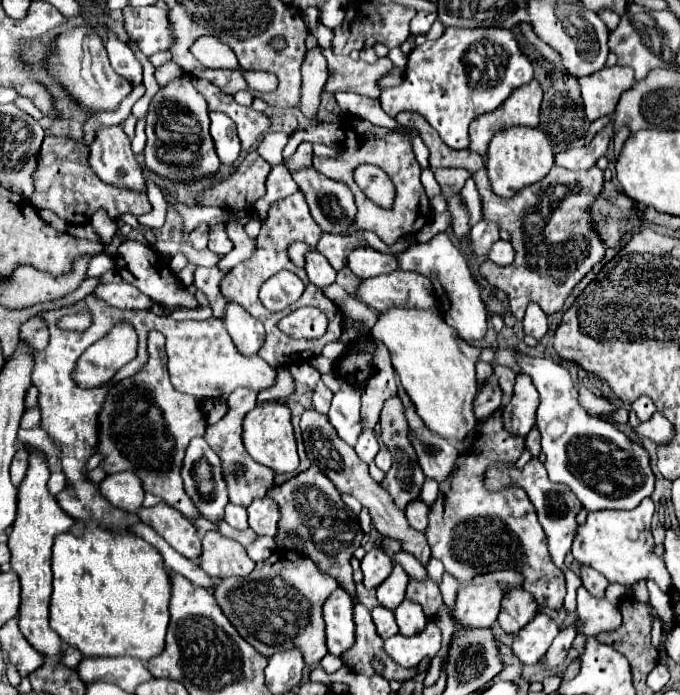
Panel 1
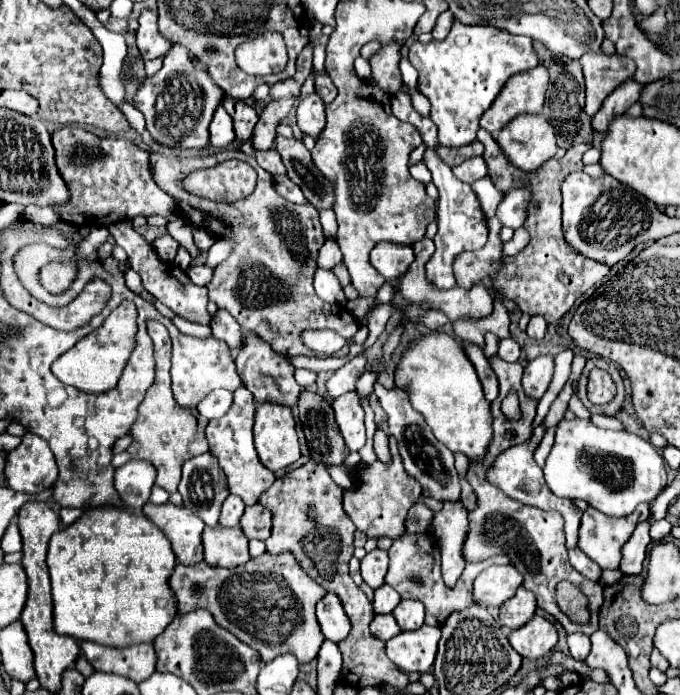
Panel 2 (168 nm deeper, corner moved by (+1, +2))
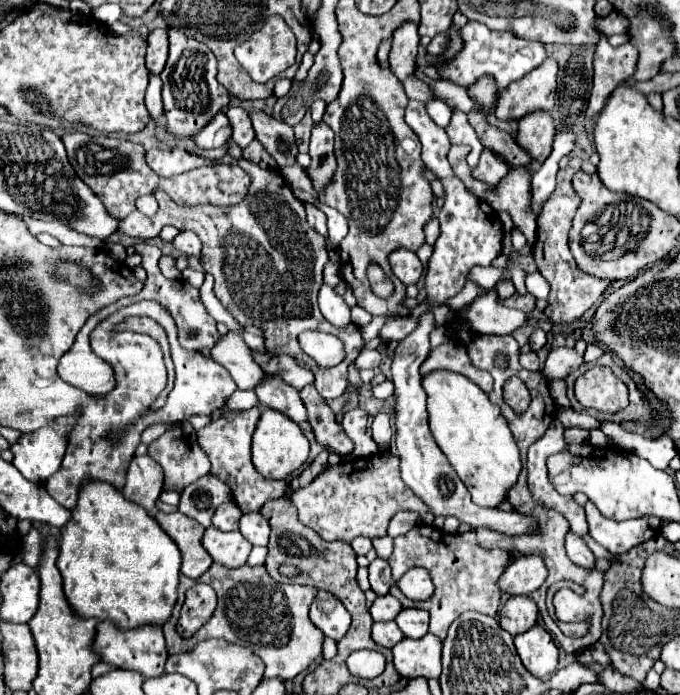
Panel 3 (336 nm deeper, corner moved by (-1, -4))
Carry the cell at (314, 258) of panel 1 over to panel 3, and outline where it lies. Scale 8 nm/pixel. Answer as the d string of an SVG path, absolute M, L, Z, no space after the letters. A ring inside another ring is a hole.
M322 285L320 293L318 293L318 303L320 303L322 315L326 319L330 319L330 323L334 323L334 325L346 325L346 323L350 323L350 307L334 291L334 287Z

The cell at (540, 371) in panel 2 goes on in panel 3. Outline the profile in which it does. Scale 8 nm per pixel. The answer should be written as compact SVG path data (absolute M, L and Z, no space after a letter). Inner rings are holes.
M558 347L558 349L552 349L548 353L546 363L544 363L540 373L542 373L544 381L550 383L552 379L566 379L580 365L582 365L582 355L576 355L574 349Z

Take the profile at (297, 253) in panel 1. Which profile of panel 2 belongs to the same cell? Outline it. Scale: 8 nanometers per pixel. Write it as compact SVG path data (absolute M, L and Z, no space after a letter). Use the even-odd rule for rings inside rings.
M328 239L322 249L320 249L320 259L318 259L318 265L324 267L324 269L334 269L338 263L342 261L342 253L340 253L340 247L334 239Z

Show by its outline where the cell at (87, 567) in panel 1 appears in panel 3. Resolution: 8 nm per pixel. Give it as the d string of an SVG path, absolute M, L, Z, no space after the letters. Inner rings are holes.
M142 455L130 463L122 493L102 481L92 481L82 487L78 505L72 511L72 519L62 531L60 555L56 561L56 567L64 583L64 595L78 619L110 621L122 631L138 629L144 625L162 627L170 619L178 599L176 589L180 575L180 551L176 543L162 531L156 519L150 517L148 513L154 509L162 493L162 485L164 485L162 467L148 455Z

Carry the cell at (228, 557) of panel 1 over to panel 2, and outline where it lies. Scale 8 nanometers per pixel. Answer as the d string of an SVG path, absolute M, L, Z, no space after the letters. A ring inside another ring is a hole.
M206 527L202 533L204 561L214 567L238 567L244 565L248 555L248 539L240 527Z

